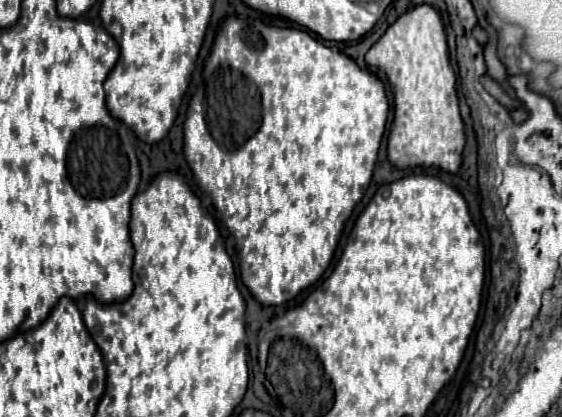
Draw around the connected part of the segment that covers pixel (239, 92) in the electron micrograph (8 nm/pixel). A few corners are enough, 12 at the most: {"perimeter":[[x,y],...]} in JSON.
{"perimeter":[[226,19],[184,157],[284,305],[370,185],[384,85]]}

